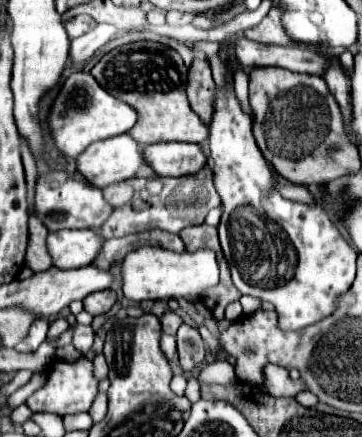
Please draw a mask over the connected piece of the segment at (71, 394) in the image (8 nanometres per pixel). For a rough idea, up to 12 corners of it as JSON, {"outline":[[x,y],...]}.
{"outline":[[87,357],[53,361],[31,411],[89,411],[99,379]]}

